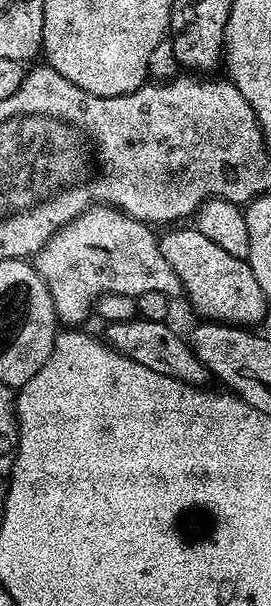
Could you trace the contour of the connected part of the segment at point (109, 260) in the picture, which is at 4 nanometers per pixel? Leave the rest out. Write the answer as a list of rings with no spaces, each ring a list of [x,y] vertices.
[[[93,205],[89,211],[83,211],[78,218],[70,221],[34,256],[36,272],[48,286],[50,297],[54,301],[56,318],[64,325],[80,325],[84,318],[93,314],[96,300],[101,295],[122,293],[123,295],[138,296],[142,293],[161,291],[169,297],[181,294],[182,288],[174,269],[170,269],[170,261],[162,257],[160,240],[157,232],[149,224],[143,223],[117,211],[115,207]]]

